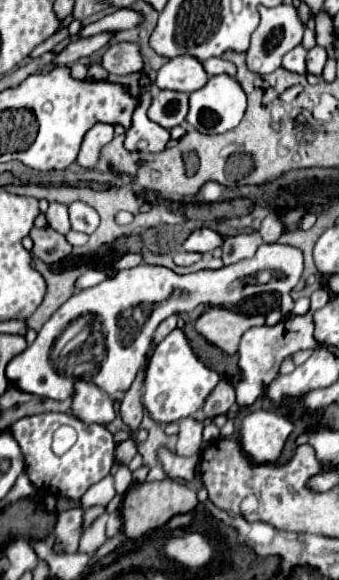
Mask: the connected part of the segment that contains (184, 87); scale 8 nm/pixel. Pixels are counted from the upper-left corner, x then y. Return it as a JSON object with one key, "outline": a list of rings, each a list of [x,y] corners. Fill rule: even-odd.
{"outline":[[[191,55],[173,57],[157,71],[157,87],[185,93],[201,89],[203,85],[207,85],[207,79],[209,75],[203,69],[203,63]]]}

